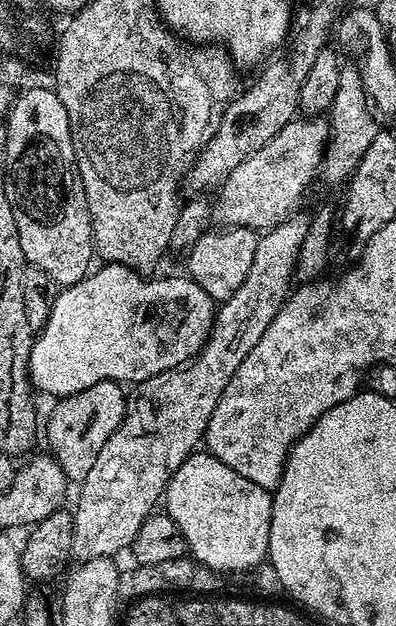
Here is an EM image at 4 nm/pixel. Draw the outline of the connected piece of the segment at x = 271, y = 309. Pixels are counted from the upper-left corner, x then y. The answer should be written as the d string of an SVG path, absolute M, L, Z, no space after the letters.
M301 215L286 216L280 224L258 235L255 258L251 262L251 270L247 270L247 278L243 278L243 286L239 286L239 290L235 290L235 294L231 294L231 298L224 300L216 309L213 332L192 361L132 385L133 393L125 396L125 414L121 417L120 426L115 434L111 434L111 438L107 438L103 450L99 450L99 458L95 458L95 466L91 466L87 478L79 482L81 493L77 496L77 508L72 509L75 522L73 554L78 561L104 556L113 558L117 556L116 552L124 548L126 551L136 538L140 526L162 503L165 487L175 470L179 470L185 459L198 451L205 438L207 422L211 422L211 414L215 414L215 406L219 398L223 398L223 390L227 390L227 382L231 382L243 358L255 350L255 342L263 338L267 326L271 326L275 314L279 314L282 304L291 295L299 250L309 230L310 217Z

